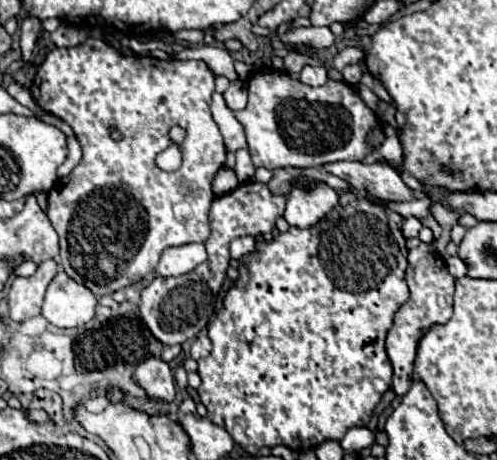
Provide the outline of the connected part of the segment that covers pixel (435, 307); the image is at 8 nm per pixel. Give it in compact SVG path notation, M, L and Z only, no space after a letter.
M421 242L417 248L413 248L407 256L407 270L405 270L405 280L409 286L409 300L399 308L399 312L393 318L393 328L387 334L387 356L393 364L393 390L399 396L405 396L407 392L407 380L411 380L413 374L413 362L417 356L417 346L423 338L423 334L435 326L435 324L445 324L453 316L453 290L455 290L455 280L447 272L447 266L441 256L433 254L433 248L425 242Z

